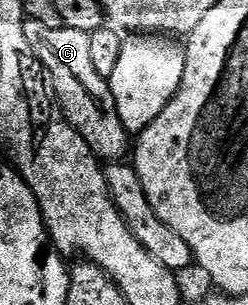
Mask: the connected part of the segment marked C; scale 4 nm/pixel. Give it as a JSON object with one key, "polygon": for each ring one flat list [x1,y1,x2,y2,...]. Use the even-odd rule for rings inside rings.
{"polygon":[[25,19,26,42,30,42,32,53,42,62,50,77,50,87,55,103,63,112,68,124,90,146,93,156,101,162,120,162,130,152,130,134,118,118,118,106,114,102,112,85,94,70,90,59,90,38,82,30,70,30,63,27,53,30,38,22]]}

